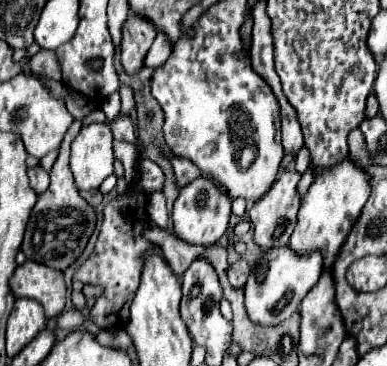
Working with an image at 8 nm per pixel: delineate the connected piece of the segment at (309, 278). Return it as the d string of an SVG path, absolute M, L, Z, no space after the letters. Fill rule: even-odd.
M287 246L265 250L245 284L247 316L251 318L251 322L259 326L277 326L279 322L287 320L293 312L299 310L301 300L317 284L321 274L323 258L317 252L313 252L311 256L297 256Z

